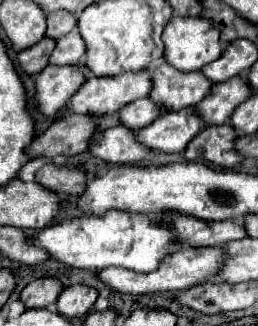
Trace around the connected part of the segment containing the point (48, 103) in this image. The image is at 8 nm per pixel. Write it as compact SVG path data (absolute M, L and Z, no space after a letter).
M48 65L36 77L36 95L34 105L44 115L58 113L72 93L80 89L84 83L84 69L80 65L66 65L66 67L52 67Z

